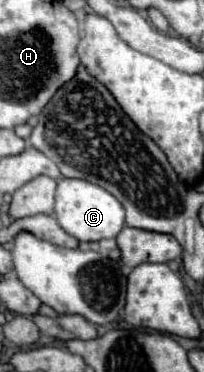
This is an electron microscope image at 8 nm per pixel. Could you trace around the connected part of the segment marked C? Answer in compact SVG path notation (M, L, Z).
M62 178L56 188L54 216L58 224L80 242L98 242L104 238L116 238L124 228L124 208L122 204L104 188L76 178Z

